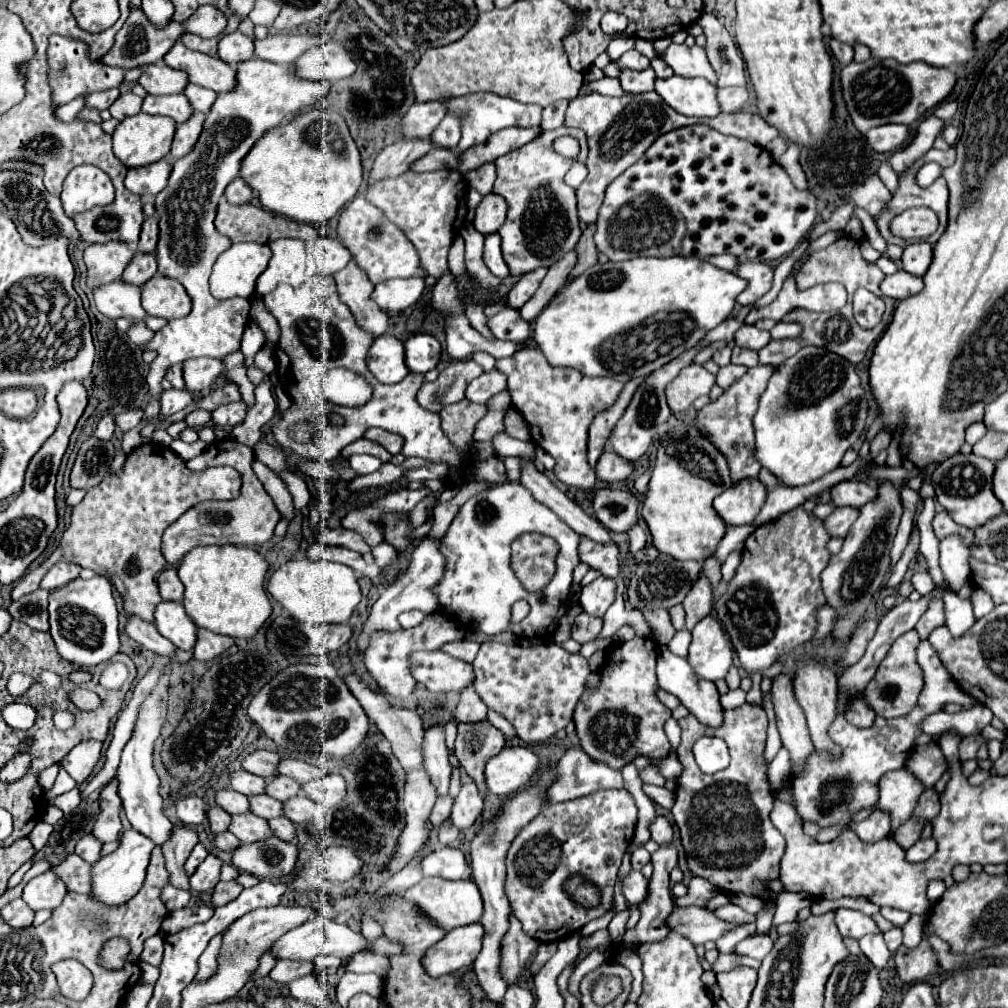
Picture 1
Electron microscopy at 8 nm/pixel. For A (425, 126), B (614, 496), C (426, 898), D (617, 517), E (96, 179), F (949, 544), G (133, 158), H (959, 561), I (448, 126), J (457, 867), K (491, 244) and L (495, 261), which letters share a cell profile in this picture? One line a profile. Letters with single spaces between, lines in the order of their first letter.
A
B D
C
E
F H
G
I
J
K L

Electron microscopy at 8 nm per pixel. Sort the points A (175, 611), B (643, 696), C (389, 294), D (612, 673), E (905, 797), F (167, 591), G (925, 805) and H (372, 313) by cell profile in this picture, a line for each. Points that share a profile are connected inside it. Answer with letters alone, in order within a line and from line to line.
A
B D
C
E
F
G
H

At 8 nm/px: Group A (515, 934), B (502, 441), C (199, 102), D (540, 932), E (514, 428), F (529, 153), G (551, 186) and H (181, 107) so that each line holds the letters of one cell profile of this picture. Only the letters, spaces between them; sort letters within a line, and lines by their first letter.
A
B
C
D
E
F G
H

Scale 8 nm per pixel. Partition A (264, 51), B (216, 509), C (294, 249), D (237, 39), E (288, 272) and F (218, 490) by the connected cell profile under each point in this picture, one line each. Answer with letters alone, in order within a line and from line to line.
A
B
C E
D
F

